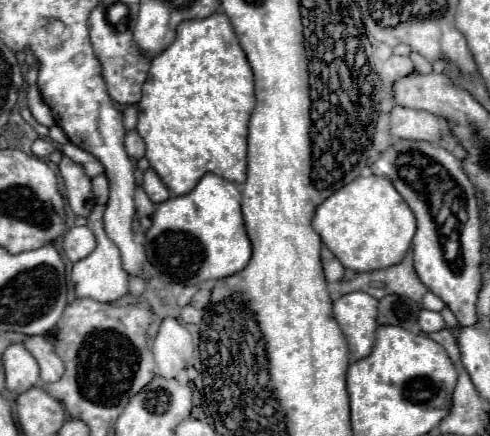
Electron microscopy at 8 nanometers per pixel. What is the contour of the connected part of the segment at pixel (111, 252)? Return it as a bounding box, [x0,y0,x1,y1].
[72,204,128,302]

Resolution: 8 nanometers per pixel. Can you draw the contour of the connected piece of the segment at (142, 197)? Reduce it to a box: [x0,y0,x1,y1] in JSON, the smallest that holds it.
[134,186,154,218]

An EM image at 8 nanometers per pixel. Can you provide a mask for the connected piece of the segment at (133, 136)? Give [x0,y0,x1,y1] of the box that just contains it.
[124,130,144,160]

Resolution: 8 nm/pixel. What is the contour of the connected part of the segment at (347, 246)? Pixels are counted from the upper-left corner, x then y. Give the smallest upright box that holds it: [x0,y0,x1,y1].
[312,176,416,272]

